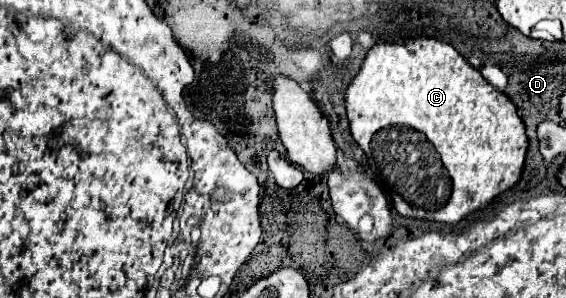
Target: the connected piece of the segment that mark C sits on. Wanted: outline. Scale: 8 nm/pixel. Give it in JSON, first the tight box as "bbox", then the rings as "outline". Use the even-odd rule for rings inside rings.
{"bbox":[346,37,528,225],"outline":[[[420,37],[408,41],[408,45],[378,41],[366,53],[360,73],[346,91],[346,111],[352,137],[366,151],[372,171],[376,171],[378,165],[386,187],[394,191],[391,194],[393,207],[402,217],[456,225],[466,215],[488,207],[498,195],[522,179],[528,137],[514,103],[496,91],[452,45],[438,39]]]}

